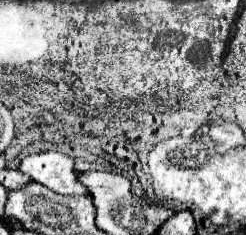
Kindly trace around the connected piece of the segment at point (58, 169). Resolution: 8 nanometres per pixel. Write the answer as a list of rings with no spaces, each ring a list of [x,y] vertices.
[[[46,151],[38,155],[30,155],[22,159],[20,167],[22,173],[30,175],[32,181],[38,181],[46,185],[48,189],[60,193],[60,195],[90,195],[90,191],[80,183],[78,173],[74,169],[74,159],[58,153],[58,151]]]

